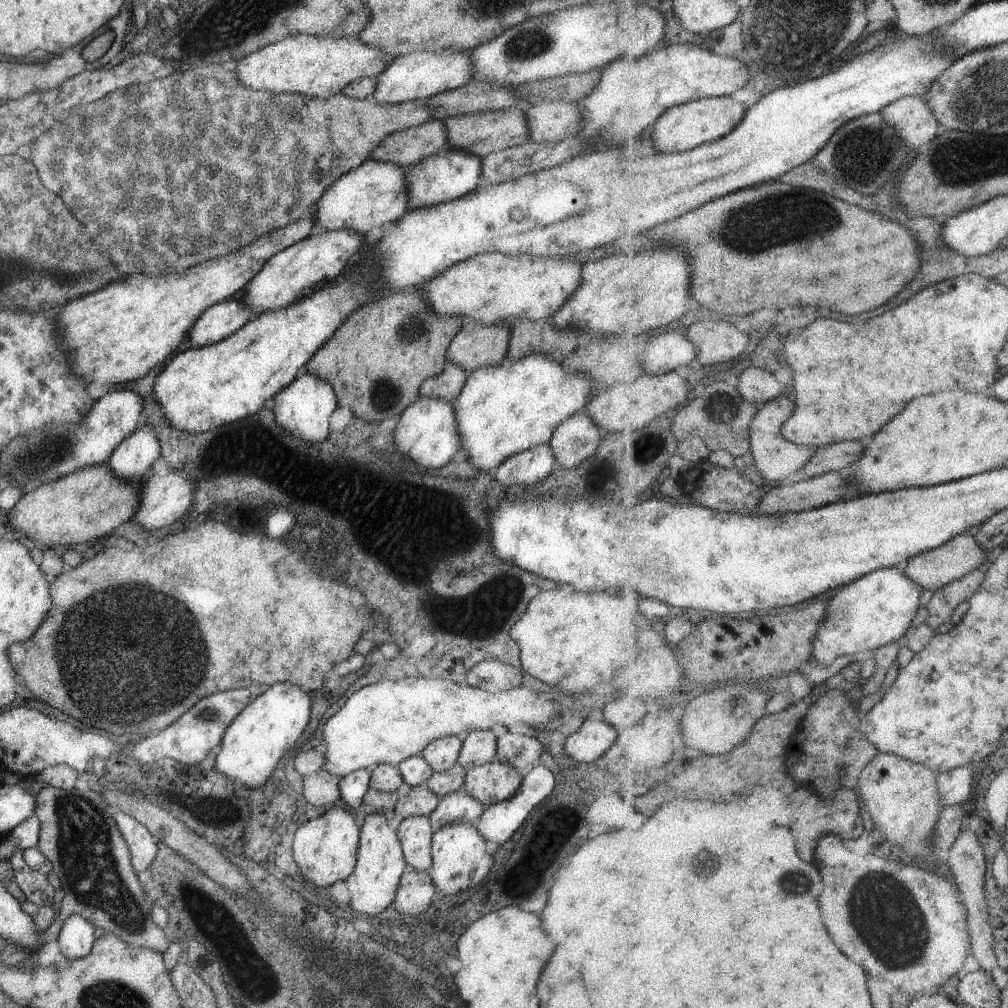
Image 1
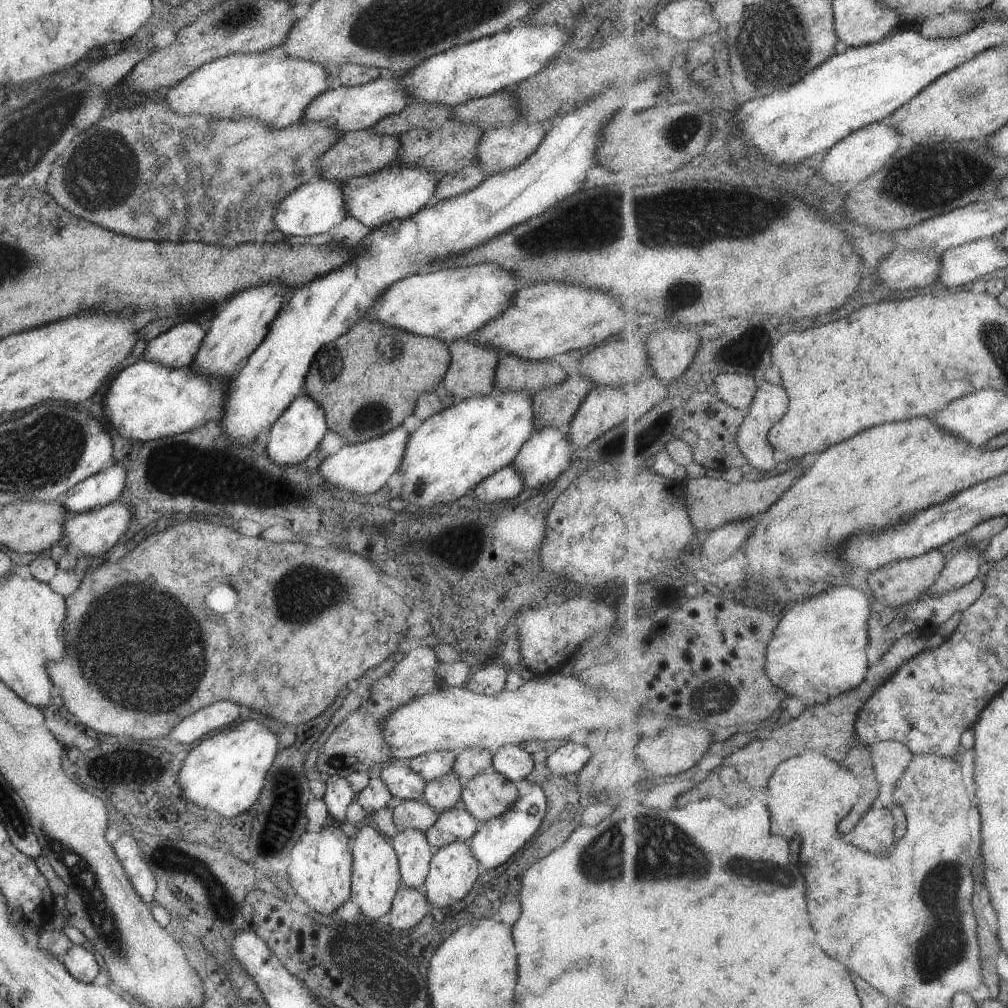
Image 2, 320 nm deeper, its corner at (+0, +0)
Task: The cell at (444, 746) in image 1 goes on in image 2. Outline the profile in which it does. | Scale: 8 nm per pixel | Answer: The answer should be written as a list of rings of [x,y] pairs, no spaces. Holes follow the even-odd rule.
[[[448,751],[429,752],[415,756],[404,764],[412,771],[417,772],[420,778],[426,782],[434,780],[450,772],[453,767],[456,754]]]

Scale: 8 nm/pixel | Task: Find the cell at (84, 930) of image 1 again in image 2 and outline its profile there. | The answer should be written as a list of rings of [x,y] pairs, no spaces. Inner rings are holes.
[[[72,944],[71,948],[58,957],[59,962],[75,980],[79,982],[98,982],[98,967],[100,962],[93,951],[87,952],[85,948]]]

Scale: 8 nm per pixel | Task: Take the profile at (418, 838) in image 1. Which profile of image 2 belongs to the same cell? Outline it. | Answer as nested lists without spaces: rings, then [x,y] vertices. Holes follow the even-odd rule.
[[[398,830],[391,838],[390,846],[397,856],[401,882],[406,888],[422,889],[433,854],[425,831]]]

